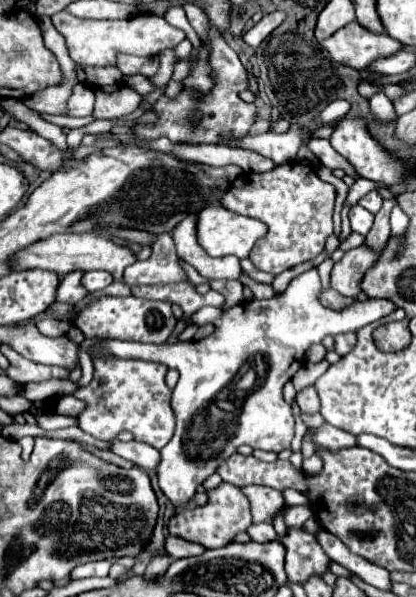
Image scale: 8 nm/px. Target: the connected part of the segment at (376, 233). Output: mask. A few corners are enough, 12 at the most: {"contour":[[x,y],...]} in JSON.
{"contour":[[375,214],[375,224],[365,236],[373,248],[381,248],[389,240],[389,214]]}

